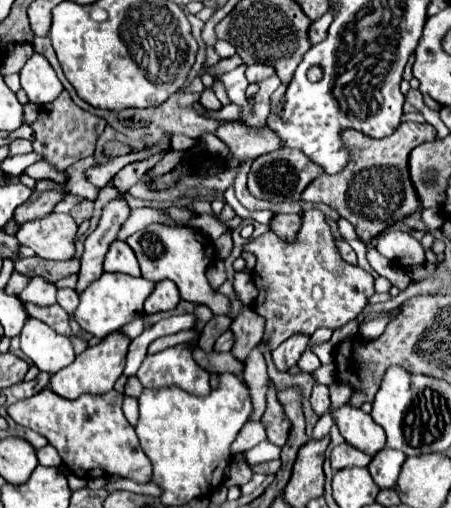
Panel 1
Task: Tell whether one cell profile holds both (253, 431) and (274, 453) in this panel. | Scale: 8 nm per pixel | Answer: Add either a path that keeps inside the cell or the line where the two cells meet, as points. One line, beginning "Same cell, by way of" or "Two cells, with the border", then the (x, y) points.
Two cells, with the border (243, 453), (246, 452), (246, 450), (250, 450), (250, 448), (253, 448), (254, 446), (261, 444), (264, 440), (267, 439)

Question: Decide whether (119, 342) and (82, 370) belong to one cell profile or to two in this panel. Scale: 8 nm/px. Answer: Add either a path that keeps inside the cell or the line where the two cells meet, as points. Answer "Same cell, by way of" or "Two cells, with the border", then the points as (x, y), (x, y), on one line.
Same cell, by way of (115, 357)

